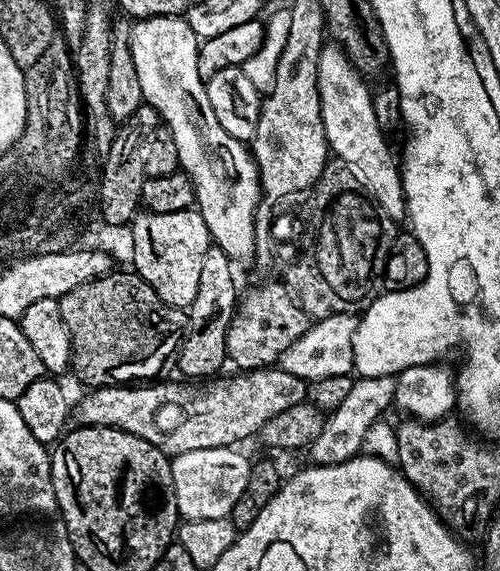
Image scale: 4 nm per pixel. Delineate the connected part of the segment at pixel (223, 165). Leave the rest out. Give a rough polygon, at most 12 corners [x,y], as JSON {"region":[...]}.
{"region":[[188,19],[129,33],[210,241],[257,251],[261,176],[207,98]]}

